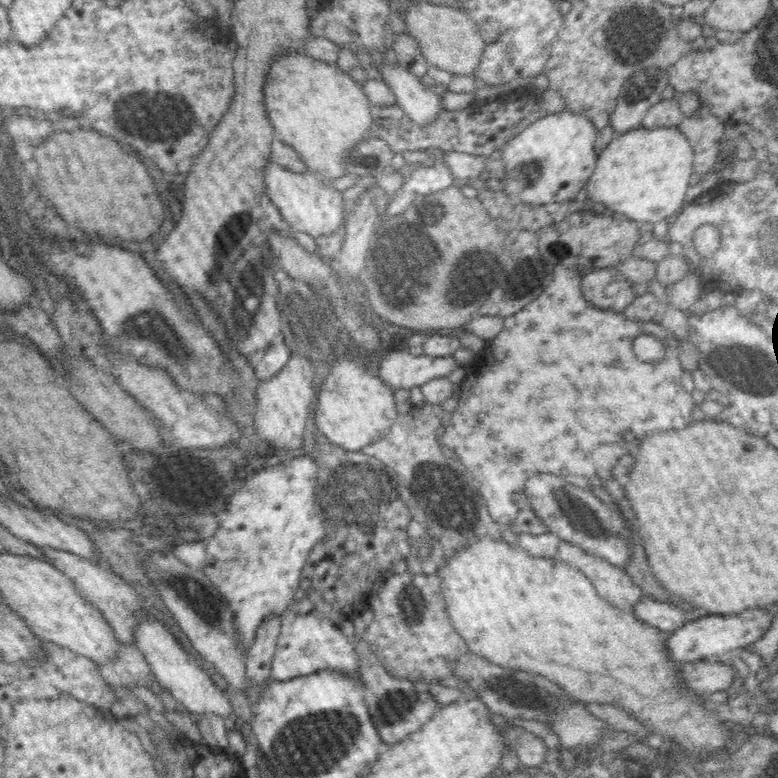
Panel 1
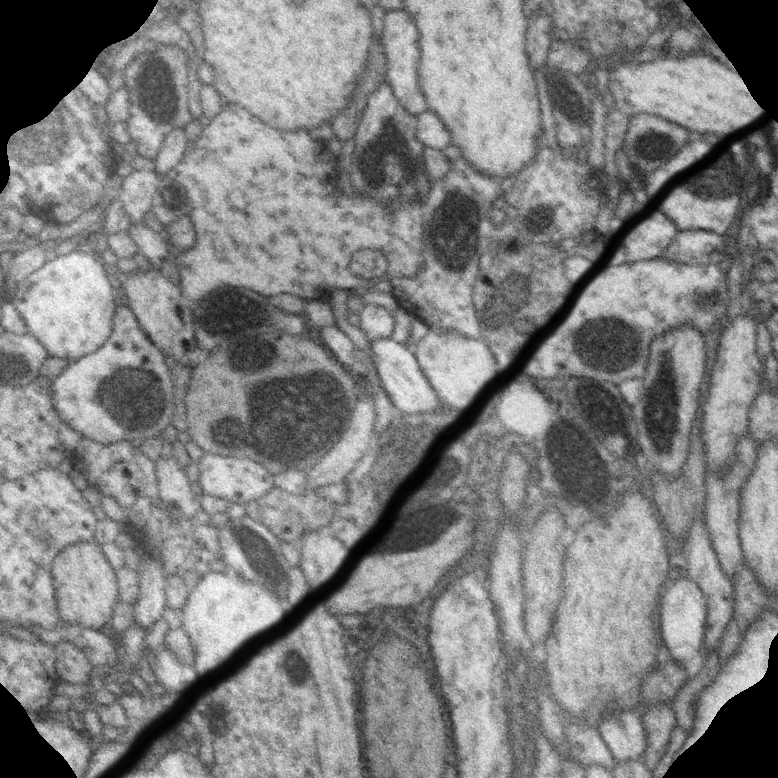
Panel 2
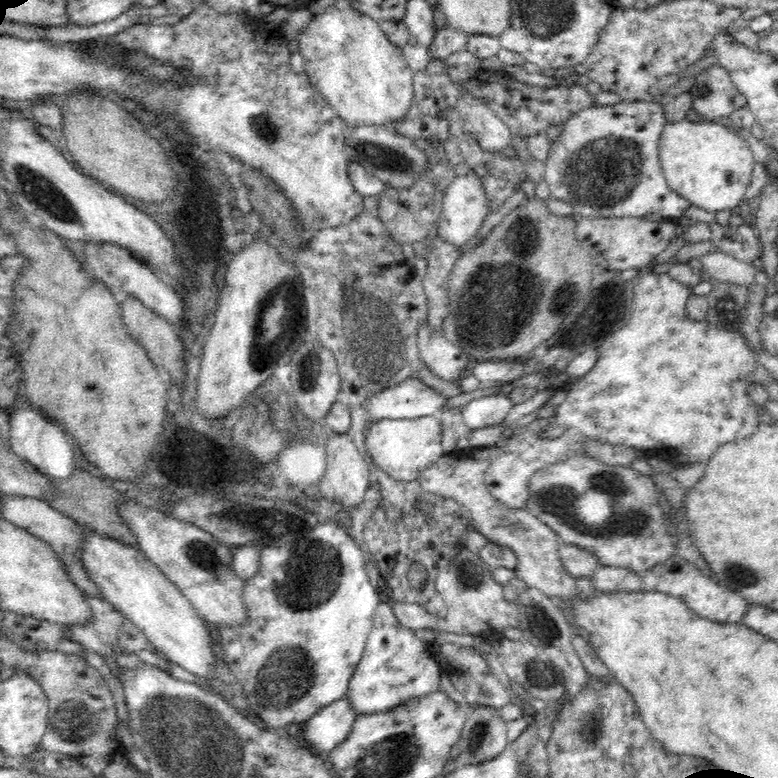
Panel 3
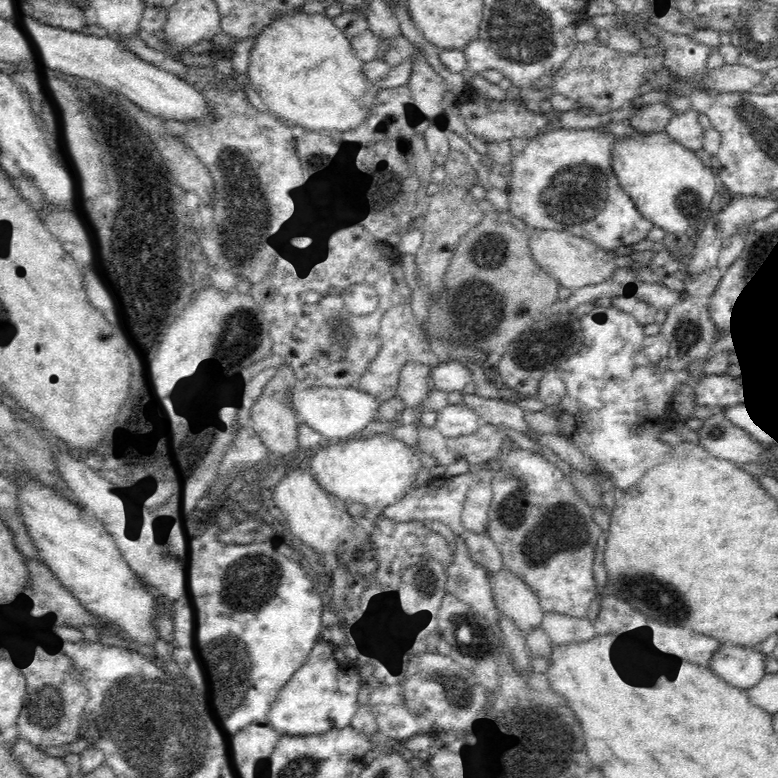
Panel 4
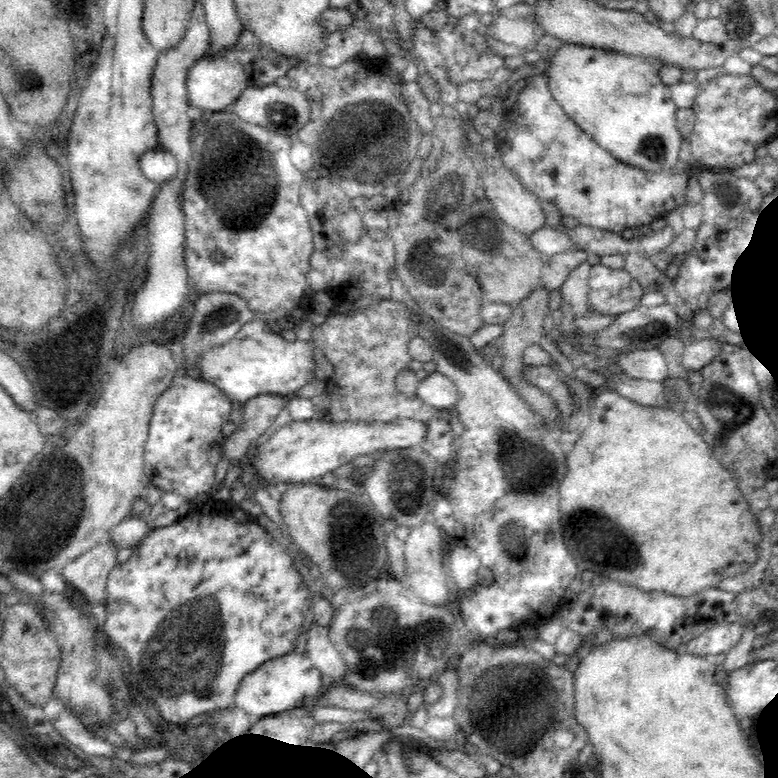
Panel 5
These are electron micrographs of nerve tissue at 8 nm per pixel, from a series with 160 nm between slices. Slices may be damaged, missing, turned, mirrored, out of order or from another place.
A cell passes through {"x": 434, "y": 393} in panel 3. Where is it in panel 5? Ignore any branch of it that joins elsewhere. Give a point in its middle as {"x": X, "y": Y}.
{"x": 258, "y": 361}

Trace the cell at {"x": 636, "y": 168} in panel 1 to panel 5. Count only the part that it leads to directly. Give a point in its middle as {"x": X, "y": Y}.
{"x": 620, "y": 103}

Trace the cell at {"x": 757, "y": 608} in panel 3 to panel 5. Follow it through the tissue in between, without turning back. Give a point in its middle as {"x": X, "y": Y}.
{"x": 720, "y": 639}

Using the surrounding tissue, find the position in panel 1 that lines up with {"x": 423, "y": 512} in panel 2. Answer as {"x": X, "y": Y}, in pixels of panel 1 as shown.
{"x": 217, "y": 310}

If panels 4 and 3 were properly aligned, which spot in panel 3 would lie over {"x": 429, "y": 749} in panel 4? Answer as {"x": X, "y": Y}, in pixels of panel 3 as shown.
{"x": 512, "y": 717}

